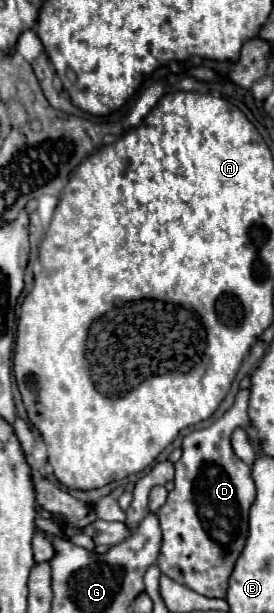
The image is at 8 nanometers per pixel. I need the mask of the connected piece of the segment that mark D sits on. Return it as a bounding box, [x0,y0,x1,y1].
[158,391,256,597]

